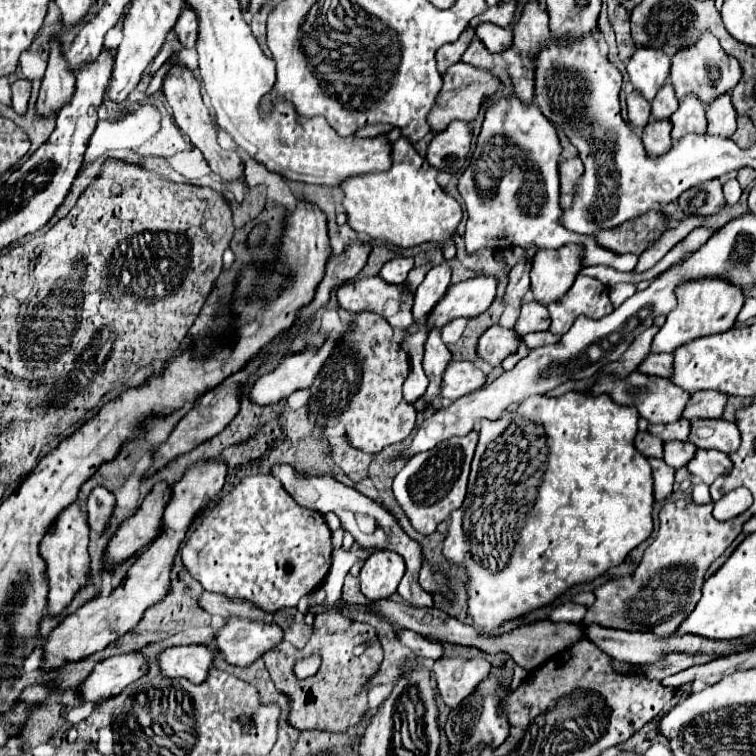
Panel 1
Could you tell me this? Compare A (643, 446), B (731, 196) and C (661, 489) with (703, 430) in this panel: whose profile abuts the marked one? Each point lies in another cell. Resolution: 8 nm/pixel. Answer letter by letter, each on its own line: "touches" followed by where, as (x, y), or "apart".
A: apart
B: apart
C: apart

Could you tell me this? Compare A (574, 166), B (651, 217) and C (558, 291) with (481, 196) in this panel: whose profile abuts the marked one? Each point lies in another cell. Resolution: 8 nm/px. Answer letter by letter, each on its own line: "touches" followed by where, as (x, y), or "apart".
A: touches (559, 186)
B: touches (613, 249)
C: touches (564, 247)

